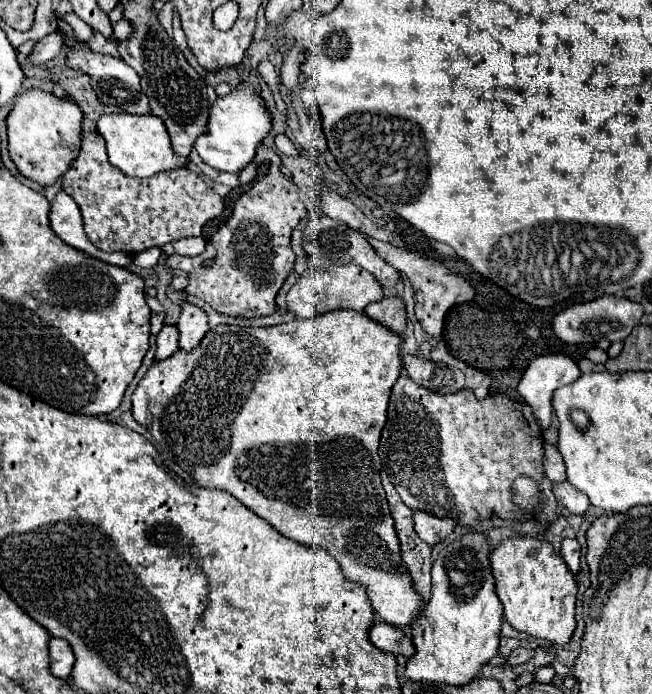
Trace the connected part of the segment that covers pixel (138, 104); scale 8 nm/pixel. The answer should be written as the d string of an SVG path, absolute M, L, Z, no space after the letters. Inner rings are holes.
M71 50L69 58L67 58L67 64L69 64L71 68L79 68L79 70L83 70L85 74L91 76L91 86L93 86L93 90L97 92L99 100L101 100L105 106L113 106L113 108L119 108L121 112L129 112L129 114L137 114L137 116L151 114L149 98L145 96L145 92L143 92L141 86L139 86L139 76L137 76L137 72L135 72L131 66L127 66L123 60L113 58L113 56L105 56L105 54L99 54L99 52Z

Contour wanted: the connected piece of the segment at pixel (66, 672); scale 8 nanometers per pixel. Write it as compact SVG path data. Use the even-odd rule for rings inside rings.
M51 638L49 652L51 652L51 672L59 678L69 678L73 664L75 664L71 644L67 640L61 640L61 638Z

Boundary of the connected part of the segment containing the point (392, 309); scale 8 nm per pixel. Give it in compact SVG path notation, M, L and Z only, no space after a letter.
M389 296L389 298L383 298L381 302L369 304L363 310L363 314L369 316L371 320L375 320L377 324L383 324L385 328L389 328L395 334L397 332L399 334L405 332L405 326L407 326L405 304L399 298L395 298L395 296Z

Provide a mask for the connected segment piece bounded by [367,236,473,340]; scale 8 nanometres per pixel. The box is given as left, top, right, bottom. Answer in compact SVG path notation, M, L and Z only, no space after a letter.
M367 236L367 240L373 244L375 252L379 258L383 258L387 264L391 264L393 268L397 268L399 272L405 272L405 276L411 280L413 288L415 288L415 316L421 322L423 330L433 336L433 338L441 338L441 330L445 328L445 320L449 310L453 308L453 304L463 304L473 300L473 288L471 284L453 274L451 270L447 270L437 258L429 258L429 256L421 256L417 252L409 252L405 248L397 248L389 242L381 242L375 240L371 236Z

